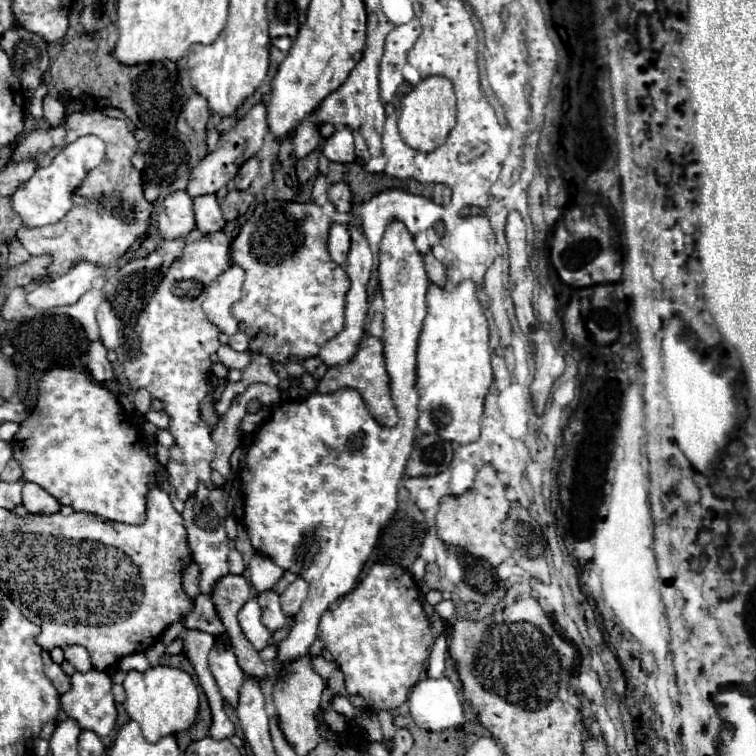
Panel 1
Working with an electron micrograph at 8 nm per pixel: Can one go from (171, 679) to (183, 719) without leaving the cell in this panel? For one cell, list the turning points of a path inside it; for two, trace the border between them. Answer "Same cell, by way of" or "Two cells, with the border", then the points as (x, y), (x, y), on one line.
Same cell, by way of (180, 722)

